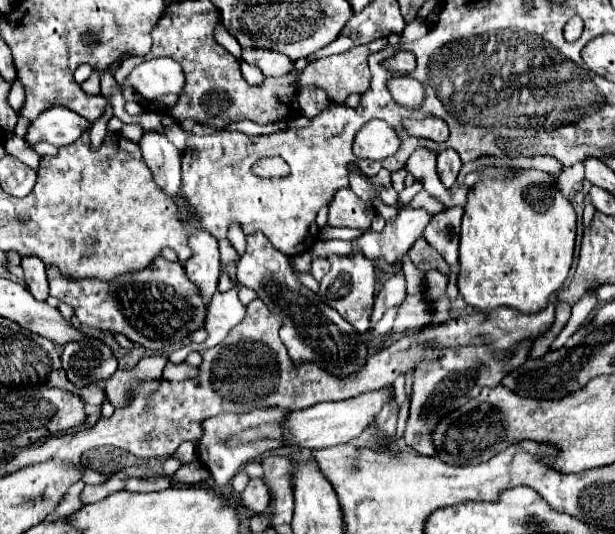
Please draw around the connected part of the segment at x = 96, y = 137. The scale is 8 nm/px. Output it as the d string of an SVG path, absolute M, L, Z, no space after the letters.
M107 103L107 111L105 111L105 115L103 117L99 117L95 123L93 123L93 129L91 129L91 143L93 143L93 147L97 149L99 145L101 145L101 141L103 141L103 135L105 135L105 129L107 129L107 121L111 119L111 103Z

